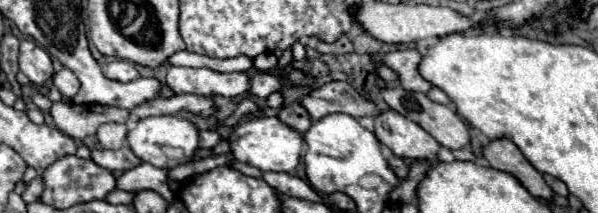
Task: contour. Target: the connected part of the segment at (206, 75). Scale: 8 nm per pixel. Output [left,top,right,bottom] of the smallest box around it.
[167,68,249,96]

